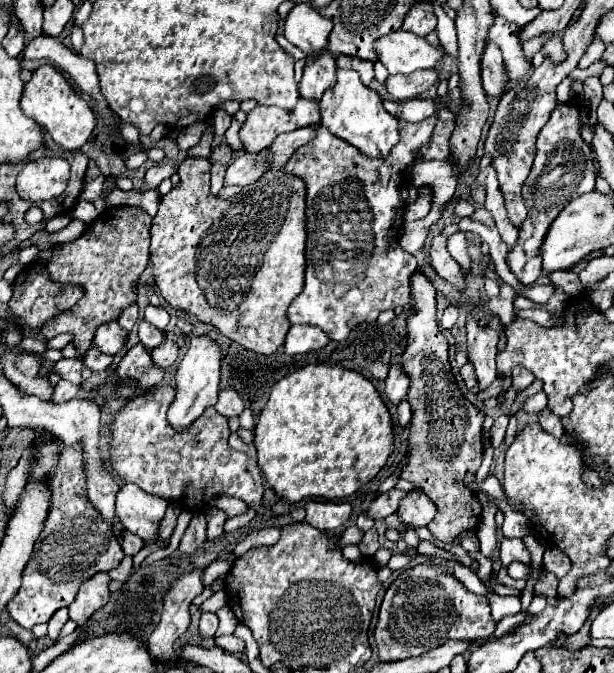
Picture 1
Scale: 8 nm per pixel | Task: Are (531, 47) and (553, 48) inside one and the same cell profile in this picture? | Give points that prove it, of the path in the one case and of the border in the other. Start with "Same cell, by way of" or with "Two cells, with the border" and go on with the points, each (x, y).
Two cells, with the border (540, 51), (541, 43), (544, 43), (545, 39), (549, 35)

